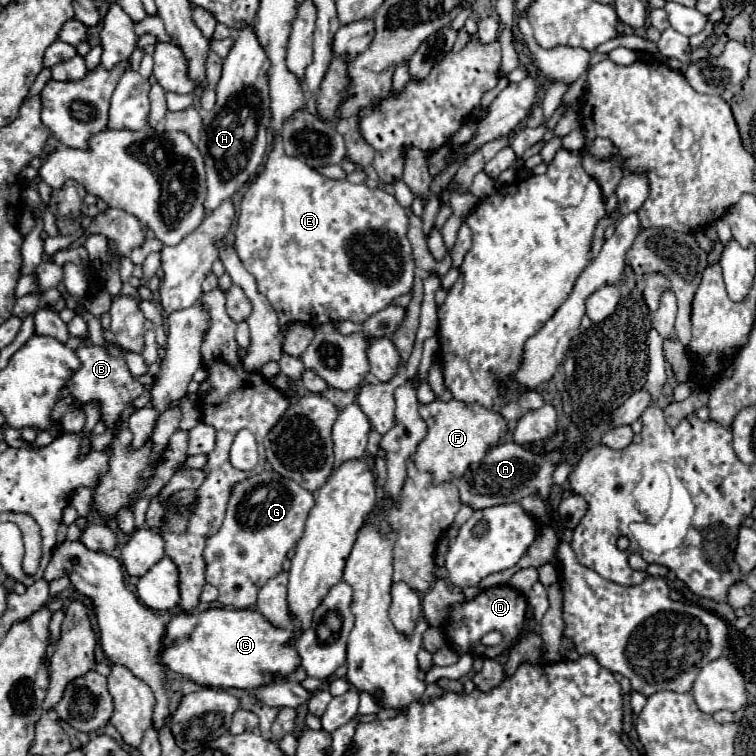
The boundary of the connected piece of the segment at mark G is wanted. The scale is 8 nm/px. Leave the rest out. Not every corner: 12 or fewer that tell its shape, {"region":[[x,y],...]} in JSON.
{"region":[[275,471],[233,487],[203,551],[217,601],[255,605],[313,503]]}

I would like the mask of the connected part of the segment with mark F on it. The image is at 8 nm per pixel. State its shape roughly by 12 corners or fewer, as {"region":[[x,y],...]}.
{"region":[[419,405],[413,461],[435,485],[461,477],[507,433],[495,409]]}

